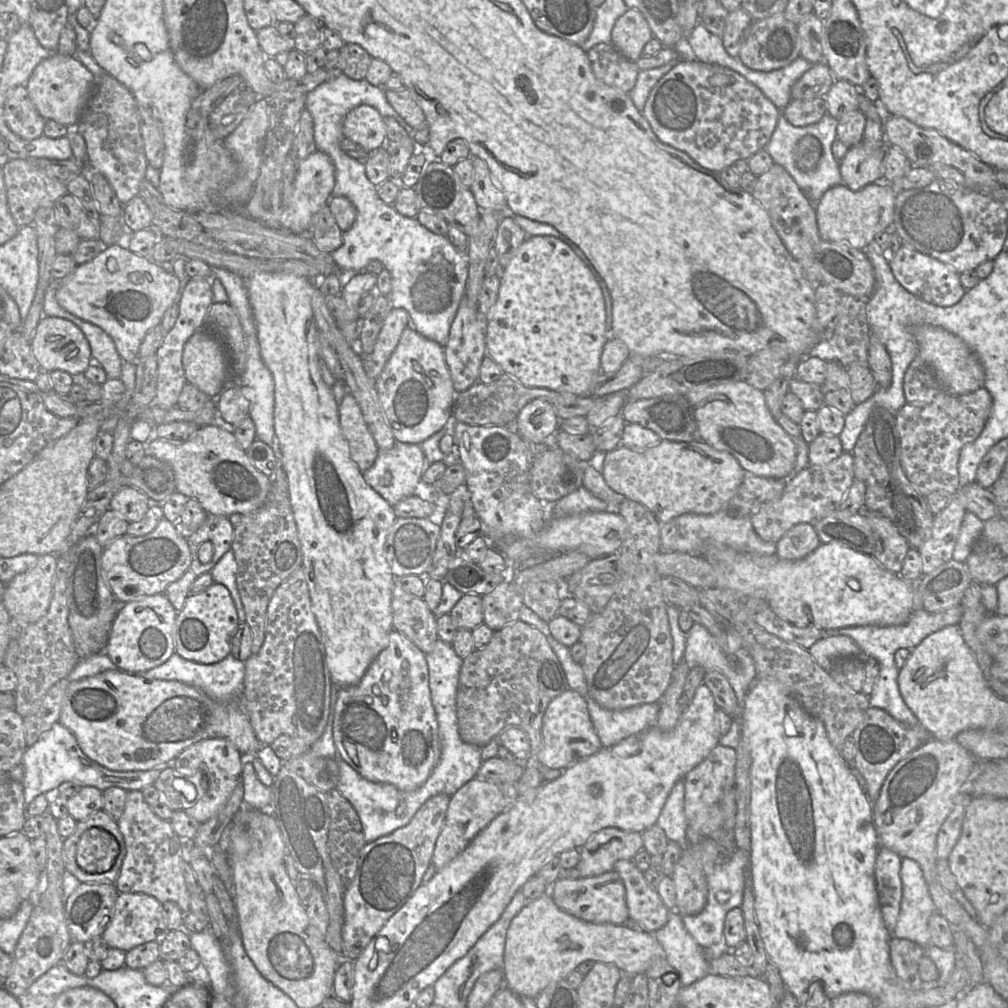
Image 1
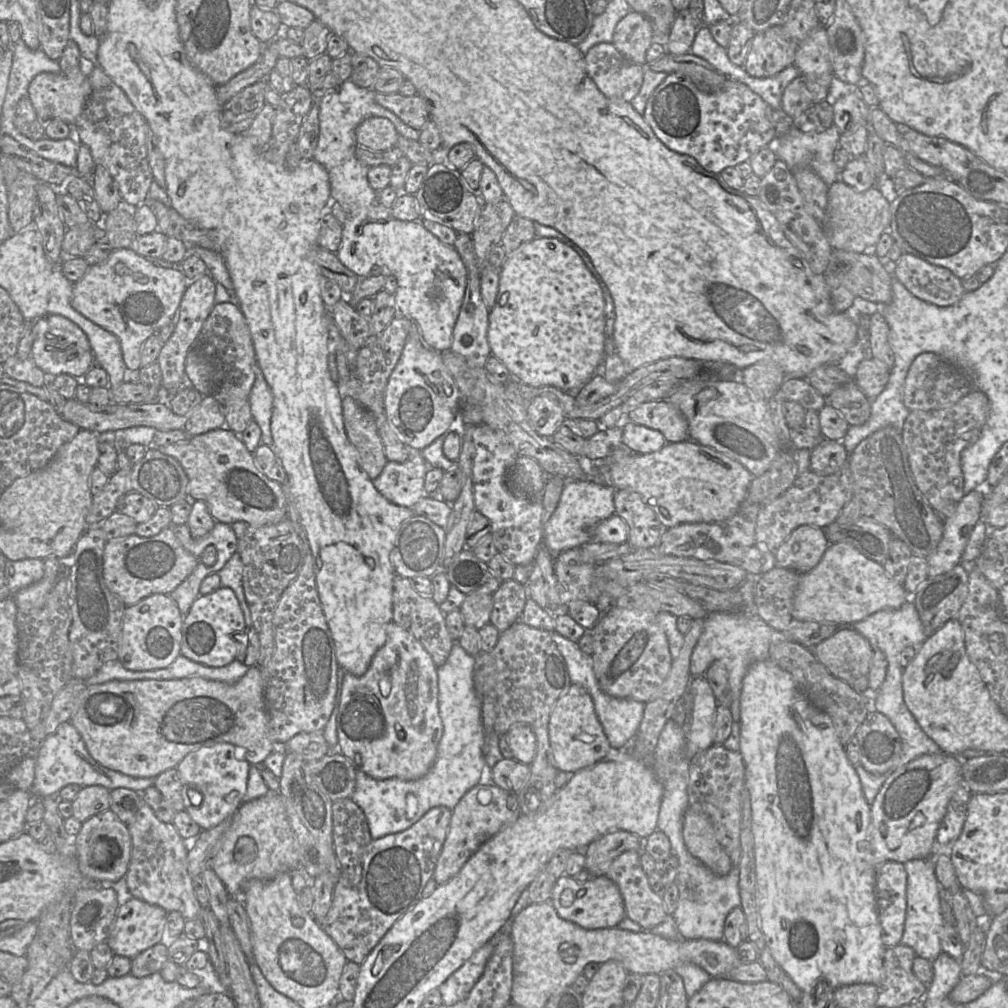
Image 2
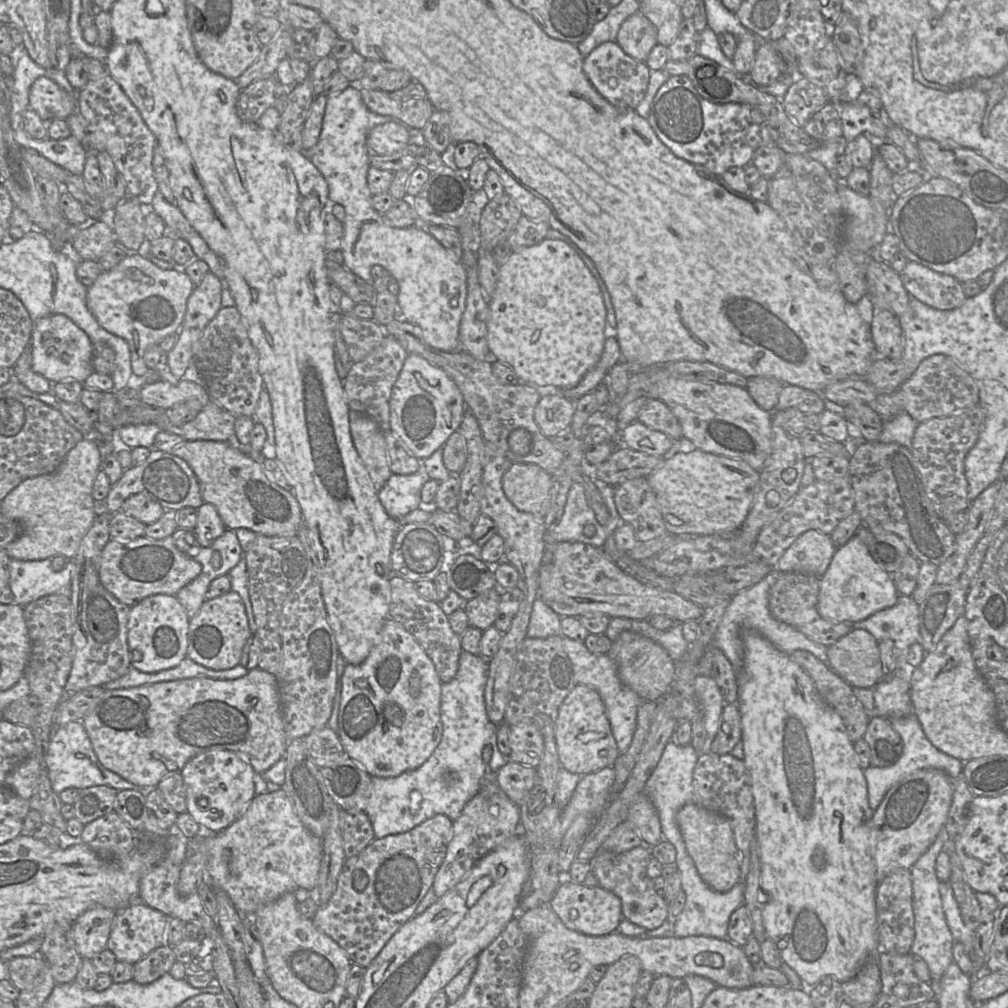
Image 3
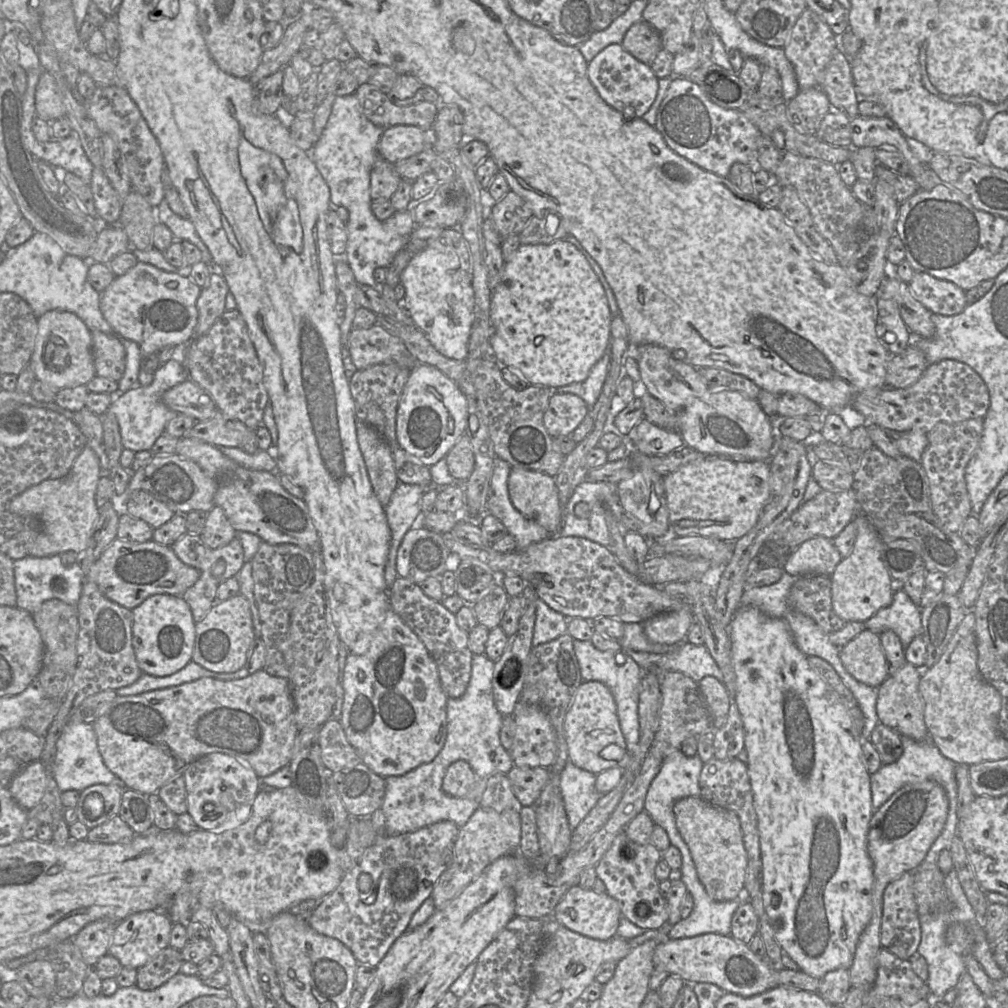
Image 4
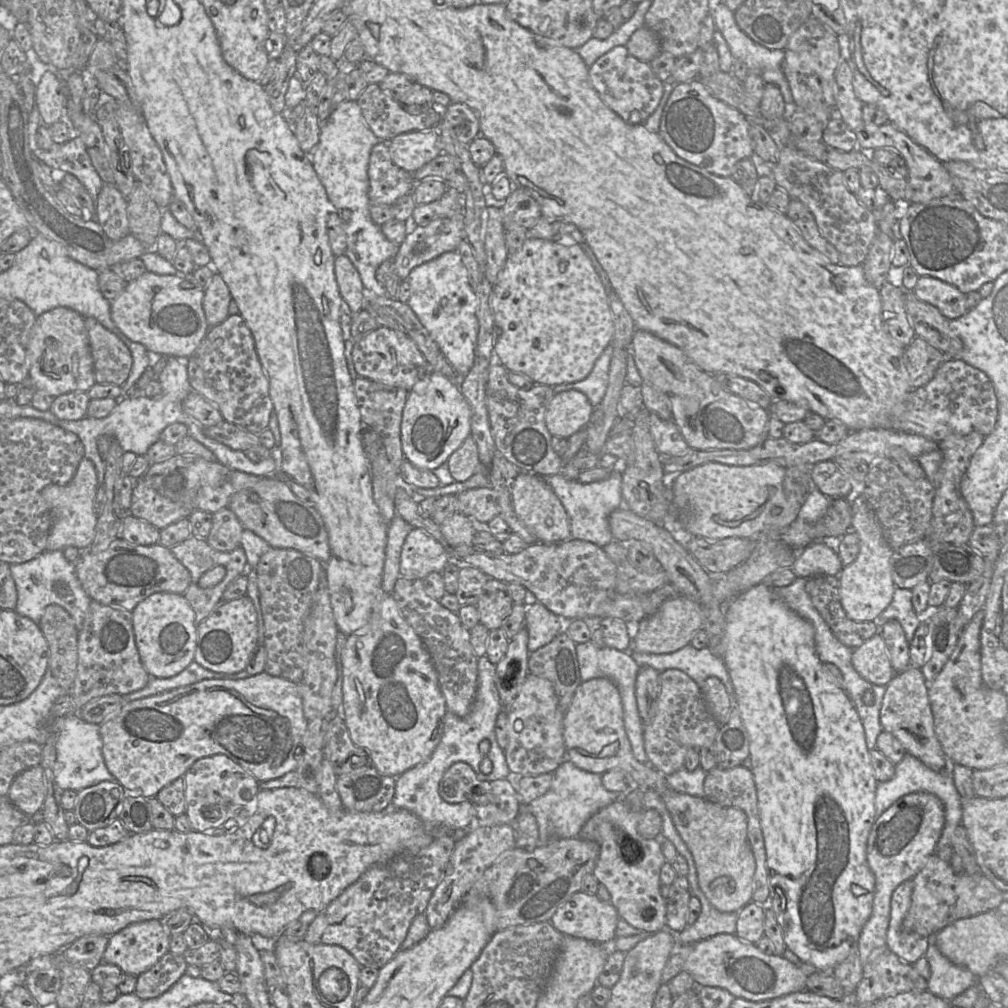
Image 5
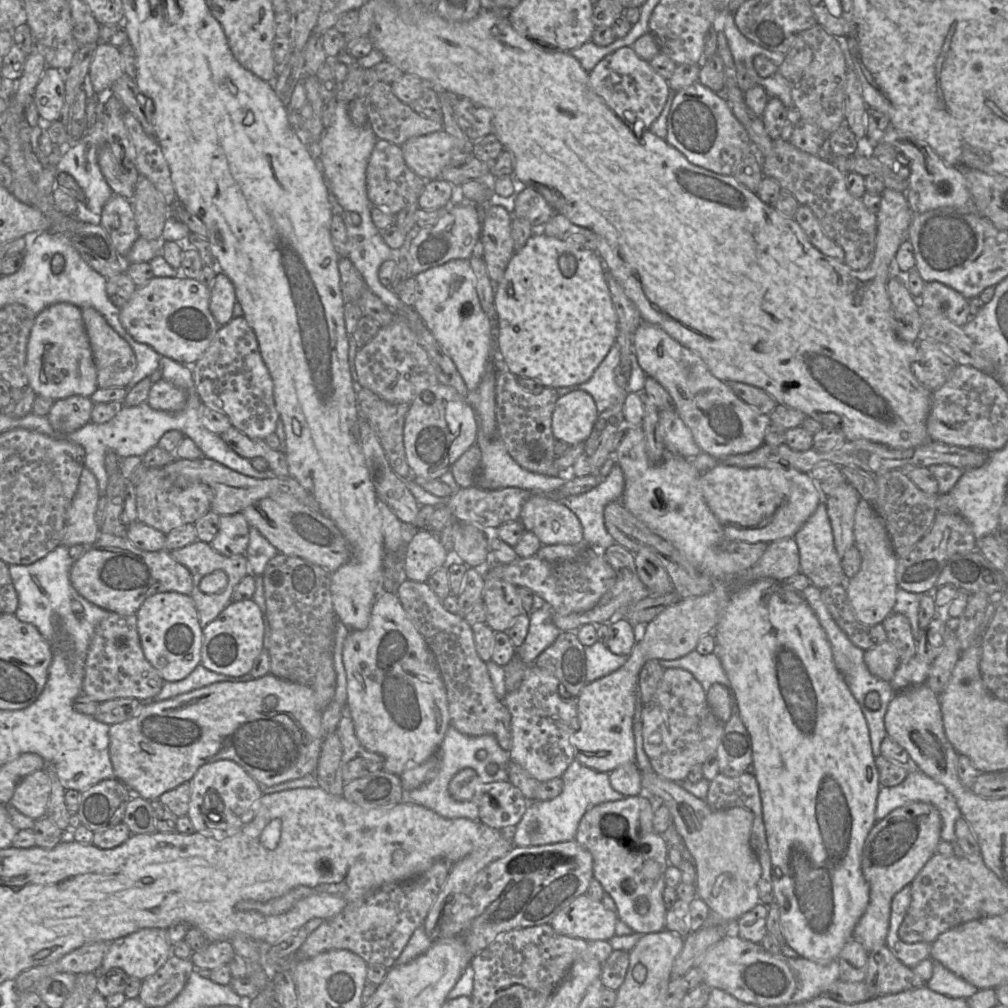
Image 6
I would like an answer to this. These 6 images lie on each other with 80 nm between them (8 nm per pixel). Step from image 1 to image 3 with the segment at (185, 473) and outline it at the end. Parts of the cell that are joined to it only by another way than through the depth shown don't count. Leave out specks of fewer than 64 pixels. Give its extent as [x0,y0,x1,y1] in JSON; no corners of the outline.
[170,440,303,536]

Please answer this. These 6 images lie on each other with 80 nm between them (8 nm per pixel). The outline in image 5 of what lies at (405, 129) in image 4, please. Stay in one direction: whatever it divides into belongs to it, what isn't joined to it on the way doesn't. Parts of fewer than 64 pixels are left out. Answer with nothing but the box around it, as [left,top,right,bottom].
[382,128,441,173]

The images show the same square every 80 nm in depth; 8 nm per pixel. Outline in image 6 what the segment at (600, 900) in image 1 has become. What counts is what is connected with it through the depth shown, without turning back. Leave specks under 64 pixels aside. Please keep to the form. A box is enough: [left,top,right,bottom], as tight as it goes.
[550,894,618,941]

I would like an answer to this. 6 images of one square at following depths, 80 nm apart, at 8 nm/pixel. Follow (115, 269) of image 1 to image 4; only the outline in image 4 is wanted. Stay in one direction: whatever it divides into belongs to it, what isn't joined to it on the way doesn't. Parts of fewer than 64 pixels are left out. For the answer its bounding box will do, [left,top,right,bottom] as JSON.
[100,261,201,386]

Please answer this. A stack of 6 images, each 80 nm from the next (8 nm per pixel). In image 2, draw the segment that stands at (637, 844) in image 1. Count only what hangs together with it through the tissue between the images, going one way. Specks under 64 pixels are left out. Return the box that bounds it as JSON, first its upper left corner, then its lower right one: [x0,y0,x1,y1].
[583,830,644,876]

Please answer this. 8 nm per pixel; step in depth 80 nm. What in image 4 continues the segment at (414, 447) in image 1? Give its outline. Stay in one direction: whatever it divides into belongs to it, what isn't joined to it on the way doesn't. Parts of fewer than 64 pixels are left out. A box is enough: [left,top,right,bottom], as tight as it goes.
[384,482,435,589]

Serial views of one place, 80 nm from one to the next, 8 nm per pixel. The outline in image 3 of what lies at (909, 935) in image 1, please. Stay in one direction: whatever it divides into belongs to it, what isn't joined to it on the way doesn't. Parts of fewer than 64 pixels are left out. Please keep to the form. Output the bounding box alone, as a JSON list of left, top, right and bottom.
[910,828,955,993]

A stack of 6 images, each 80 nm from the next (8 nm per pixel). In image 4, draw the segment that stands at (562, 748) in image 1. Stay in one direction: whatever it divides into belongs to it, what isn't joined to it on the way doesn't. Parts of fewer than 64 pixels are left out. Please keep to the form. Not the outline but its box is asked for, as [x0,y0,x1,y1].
[564,681,630,775]

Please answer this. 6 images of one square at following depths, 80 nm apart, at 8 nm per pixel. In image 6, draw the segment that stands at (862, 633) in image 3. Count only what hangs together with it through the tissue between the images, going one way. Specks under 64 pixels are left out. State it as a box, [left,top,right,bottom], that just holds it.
[864,641,900,682]

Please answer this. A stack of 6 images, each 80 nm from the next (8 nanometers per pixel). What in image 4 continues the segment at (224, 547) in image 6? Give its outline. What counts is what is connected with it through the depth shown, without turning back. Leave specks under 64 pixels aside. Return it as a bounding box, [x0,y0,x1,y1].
[199,506,237,549]

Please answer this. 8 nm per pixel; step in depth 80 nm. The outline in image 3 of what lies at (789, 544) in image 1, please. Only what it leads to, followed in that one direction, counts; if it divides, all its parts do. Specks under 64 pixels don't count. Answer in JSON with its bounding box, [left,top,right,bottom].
[776,530,836,577]

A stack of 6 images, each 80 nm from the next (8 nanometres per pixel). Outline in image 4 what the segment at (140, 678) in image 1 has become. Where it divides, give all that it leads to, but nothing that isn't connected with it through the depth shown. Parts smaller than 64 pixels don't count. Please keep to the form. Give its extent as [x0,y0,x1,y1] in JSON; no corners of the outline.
[92,669,299,795]

